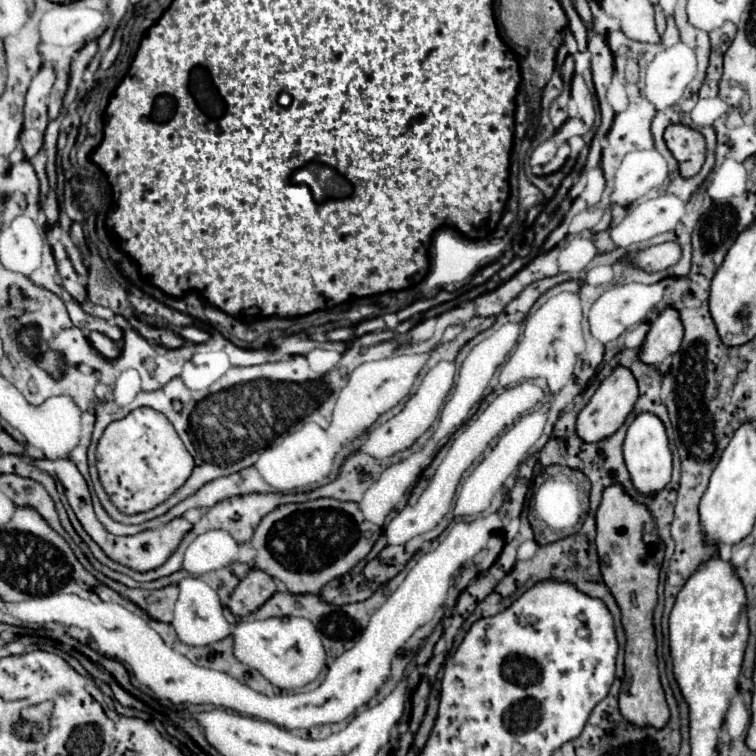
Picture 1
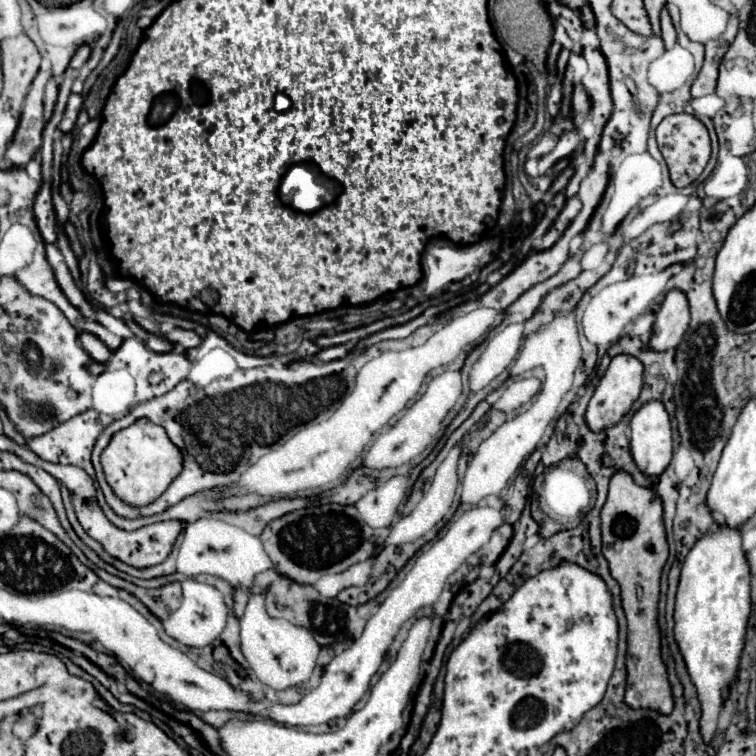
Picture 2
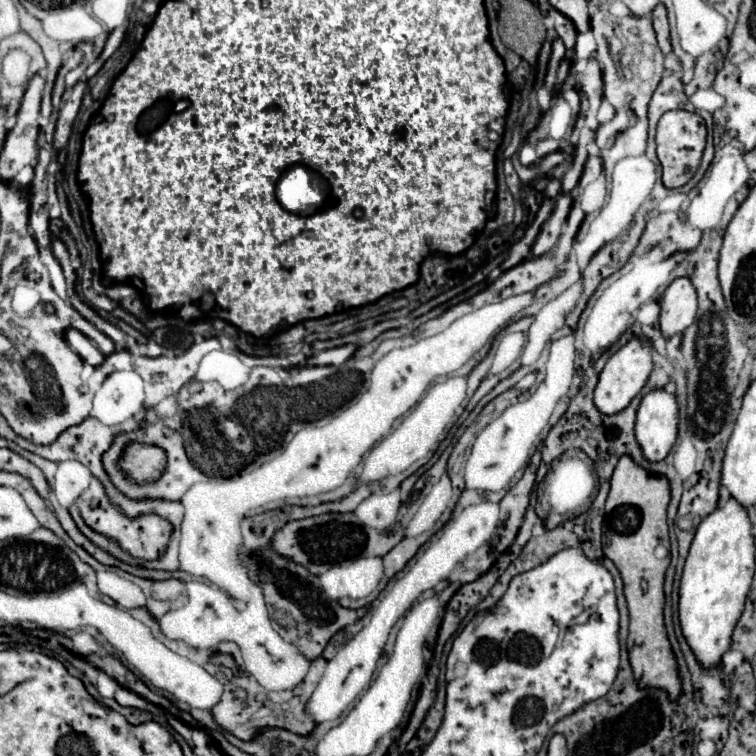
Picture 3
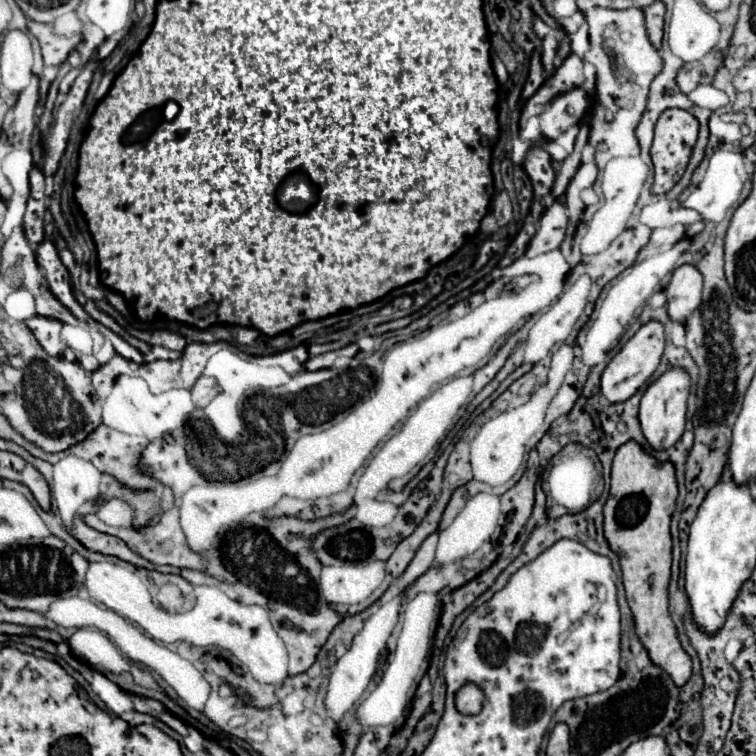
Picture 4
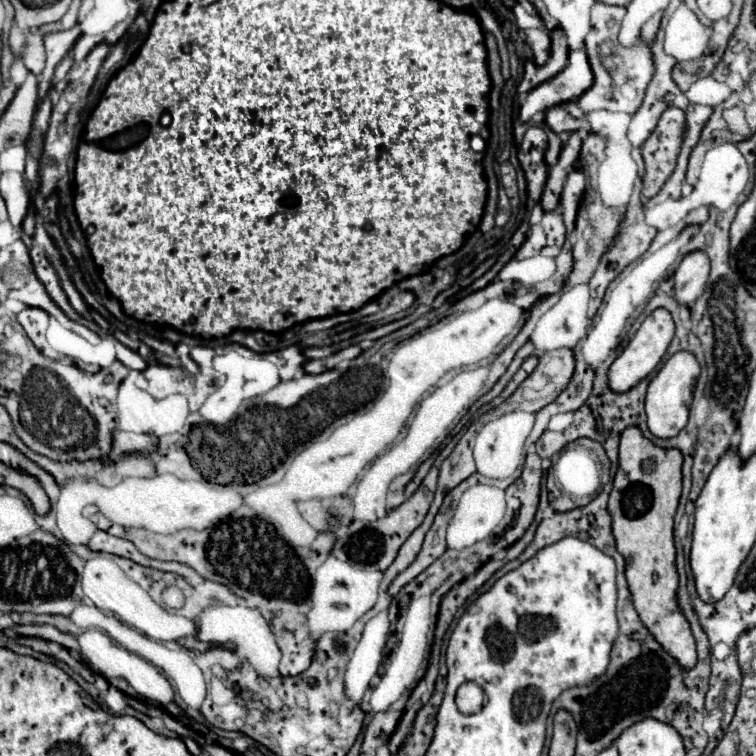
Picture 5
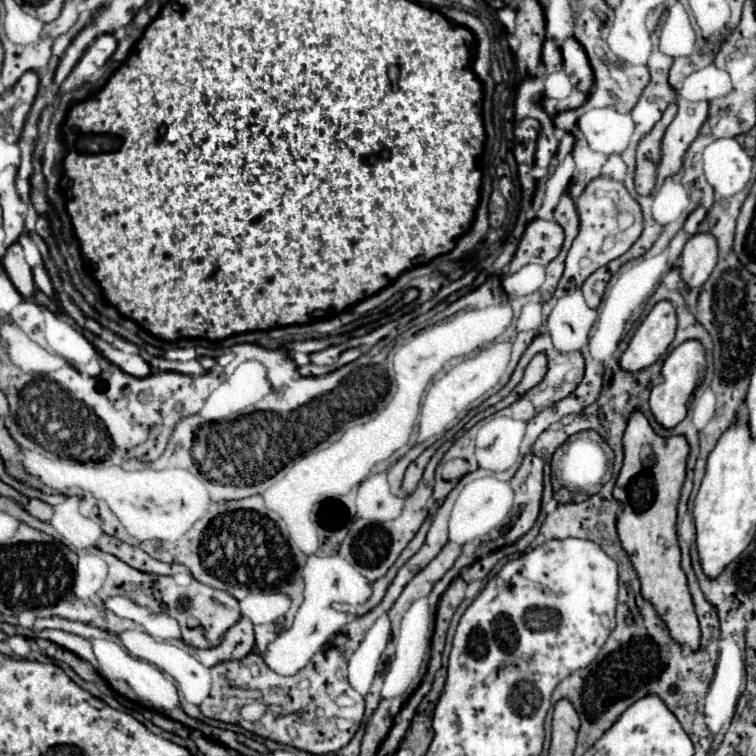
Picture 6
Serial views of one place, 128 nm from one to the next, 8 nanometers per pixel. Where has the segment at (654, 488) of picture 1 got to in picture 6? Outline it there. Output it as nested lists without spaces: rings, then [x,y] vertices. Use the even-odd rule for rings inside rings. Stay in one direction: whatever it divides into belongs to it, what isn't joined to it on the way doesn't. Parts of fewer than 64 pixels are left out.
[[[696,340],[682,342],[668,354],[668,358],[662,364],[662,382],[656,384],[650,392],[650,410],[662,428],[670,430],[686,418],[690,398],[698,388],[698,384],[704,380],[704,374],[706,374],[706,358],[700,342]]]

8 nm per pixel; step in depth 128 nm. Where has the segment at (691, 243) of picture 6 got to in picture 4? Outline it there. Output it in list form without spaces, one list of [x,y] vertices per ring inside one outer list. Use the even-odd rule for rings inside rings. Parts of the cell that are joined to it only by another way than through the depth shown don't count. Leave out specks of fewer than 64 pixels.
[[[680,266],[674,270],[666,288],[666,310],[670,320],[684,322],[698,306],[702,298],[702,276],[692,266]]]

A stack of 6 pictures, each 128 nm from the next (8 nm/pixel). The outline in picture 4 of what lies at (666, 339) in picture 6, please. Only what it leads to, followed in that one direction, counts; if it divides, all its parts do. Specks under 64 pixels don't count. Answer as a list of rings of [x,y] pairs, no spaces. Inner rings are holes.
[[[648,322],[644,324],[644,328],[640,328],[628,342],[626,346],[610,360],[610,364],[604,368],[602,372],[602,384],[600,384],[600,392],[602,396],[616,404],[616,402],[624,402],[630,396],[634,396],[638,392],[638,388],[654,374],[654,370],[660,364],[664,352],[664,326],[656,324],[656,322]]]

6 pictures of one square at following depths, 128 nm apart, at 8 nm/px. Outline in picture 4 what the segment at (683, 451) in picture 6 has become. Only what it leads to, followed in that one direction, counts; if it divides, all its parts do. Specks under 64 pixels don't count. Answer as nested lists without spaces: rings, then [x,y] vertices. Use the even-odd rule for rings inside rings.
[[[634,440],[620,446],[612,464],[610,498],[604,504],[604,538],[620,558],[628,606],[634,614],[636,636],[646,648],[652,664],[672,676],[680,688],[692,674],[690,656],[678,642],[674,622],[668,612],[668,582],[672,564],[670,516],[676,506],[678,486],[674,466],[648,456]]]

